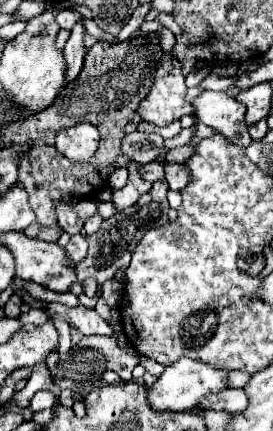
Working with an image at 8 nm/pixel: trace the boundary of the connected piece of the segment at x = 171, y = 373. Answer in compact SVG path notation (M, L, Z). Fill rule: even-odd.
M180 358L176 364L168 366L162 376L148 386L148 396L146 402L154 412L186 412L186 410L194 410L198 408L198 400L208 396L208 394L216 394L222 392L226 388L226 376L228 372L224 370L216 370L200 360L190 360L190 358Z

